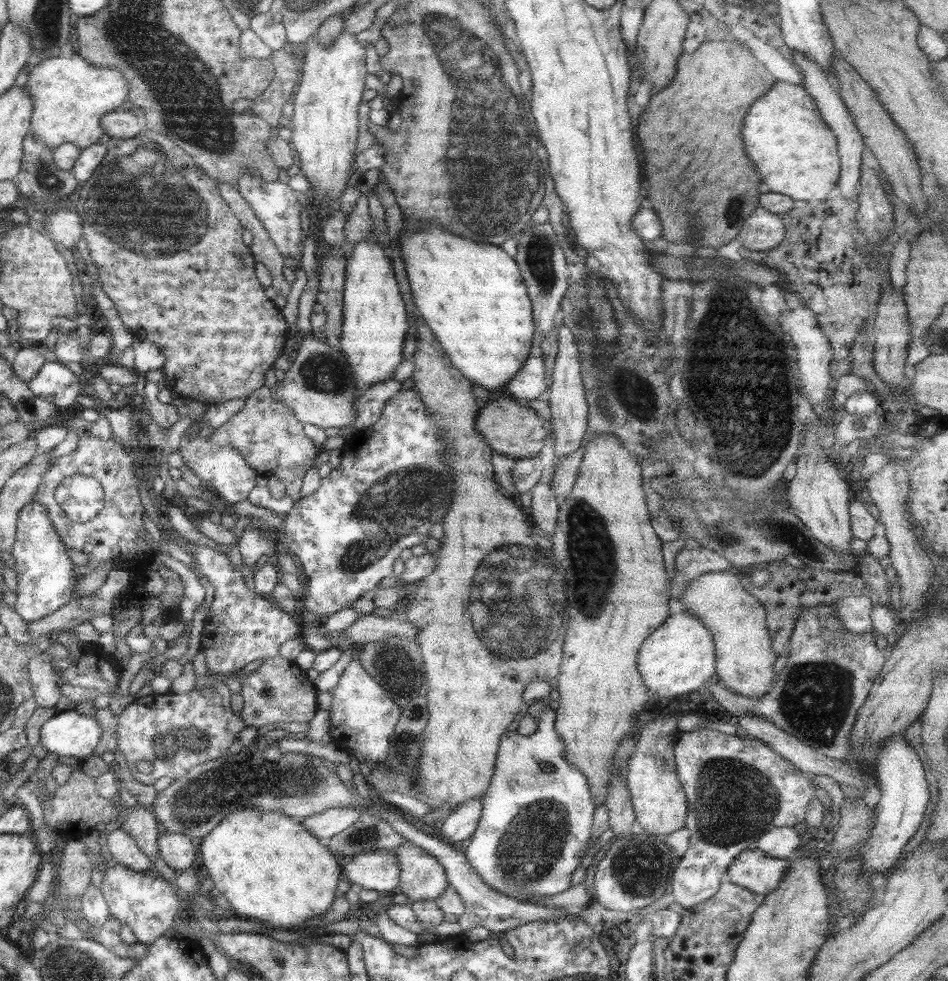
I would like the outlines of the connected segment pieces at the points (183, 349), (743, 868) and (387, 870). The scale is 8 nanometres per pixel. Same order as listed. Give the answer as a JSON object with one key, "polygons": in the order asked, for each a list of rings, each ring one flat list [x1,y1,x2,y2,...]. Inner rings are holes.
{"polygons":[[[144,128,134,138,111,138,106,144,106,148,106,156,100,162,100,166,92,173,88,182,80,184,82,200,76,206,76,211,80,210,78,217,82,219,82,234,90,251,90,261,96,266,96,272,100,275,101,290,115,305,122,323,132,332,135,340,148,340,160,348,165,358,160,369,167,382,166,386,172,392,176,392,190,401,205,402,208,405,248,399,255,392,254,390,264,386,266,371,273,368,274,362,280,358,285,343,290,337,290,329,289,324,280,313,279,307,272,299,266,297,265,288,260,286,260,282,257,280,255,259,252,257,250,247,243,241,242,234,245,228,230,210,228,203,224,202,220,196,220,189,218,189,215,179,210,178,208,174,198,168,193,158,164,134],[126,252,130,252,130,254,136,252,134,266,138,266,138,268,134,272,132,272,132,256,130,258,124,256]],[[746,849,728,866,726,880,759,896,765,896,778,888,788,868,788,859,772,858,758,849]],[[375,850,340,858,344,880,375,893,398,887,400,864,392,850]]]}

